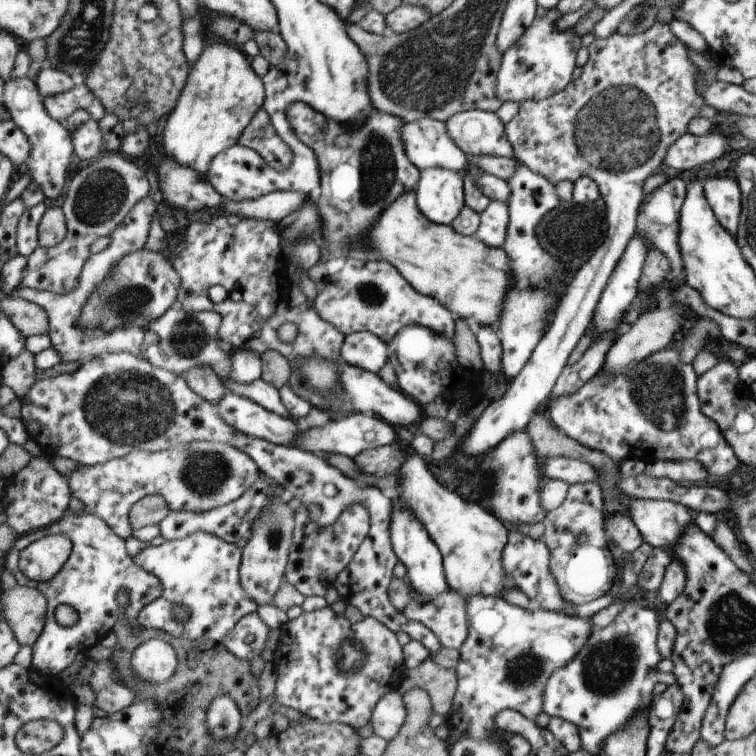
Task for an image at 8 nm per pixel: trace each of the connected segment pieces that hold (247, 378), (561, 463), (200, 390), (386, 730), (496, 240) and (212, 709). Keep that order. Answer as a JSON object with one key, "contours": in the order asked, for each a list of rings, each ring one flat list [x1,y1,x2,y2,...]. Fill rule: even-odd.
{"contours":[[[233,349,230,356,230,370,227,379,234,384,249,385,260,379,263,362,259,355,249,350]],[[548,457,542,462,541,473,545,479,558,479,564,481,568,486,572,483,588,481,595,481,598,484,595,470,580,459]],[[209,365,190,367,182,376,193,391,213,406,224,396,224,384]],[[399,691,386,695,376,704,372,719,369,720,373,735,391,741,402,728,403,714,406,713,401,710]],[[490,201,478,216,480,225,474,237,485,247,502,249,508,224,506,204,500,201]],[[228,695,215,696,207,709,205,726,216,741,233,738,239,730,239,706]]]}

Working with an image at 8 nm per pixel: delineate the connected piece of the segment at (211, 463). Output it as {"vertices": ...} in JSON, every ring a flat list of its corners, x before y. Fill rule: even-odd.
{"vertices":[[192,441,177,449,149,453,135,449,128,456,115,458,97,465,79,465,69,476,68,482,72,496,84,503,83,512,99,516,125,539,133,536,130,513,133,506,148,495,158,495,168,502,169,511,192,511,195,513,211,511,223,507,244,495,261,477,259,466,241,449,228,443,213,441]]}

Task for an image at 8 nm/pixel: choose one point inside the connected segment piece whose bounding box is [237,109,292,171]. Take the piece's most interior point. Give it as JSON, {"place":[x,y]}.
{"place":[259,135]}

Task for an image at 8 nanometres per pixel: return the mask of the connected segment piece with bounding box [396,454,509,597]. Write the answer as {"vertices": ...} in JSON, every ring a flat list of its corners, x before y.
{"vertices":[[417,454,404,456,396,474,396,502,401,511,408,511,421,524,443,555,443,568,450,590,461,596,478,593,500,596,509,584,501,567,508,536,503,524,481,504,463,502,455,492,443,488,429,472,425,460]]}

